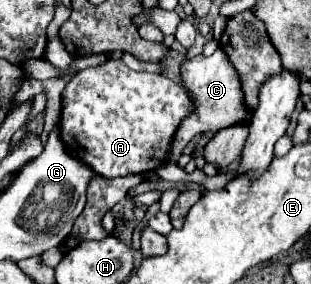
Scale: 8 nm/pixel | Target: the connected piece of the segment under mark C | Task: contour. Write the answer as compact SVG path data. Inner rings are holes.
M216 49L210 57L196 55L192 59L186 59L182 63L180 75L182 75L182 83L188 89L188 95L192 101L192 111L182 119L180 127L176 129L176 133L172 137L170 161L176 161L182 155L182 149L188 145L188 141L194 135L206 133L206 131L220 131L224 127L230 127L230 125L240 123L242 119L250 117L250 111L246 111L246 107L244 107L238 73L222 49Z

